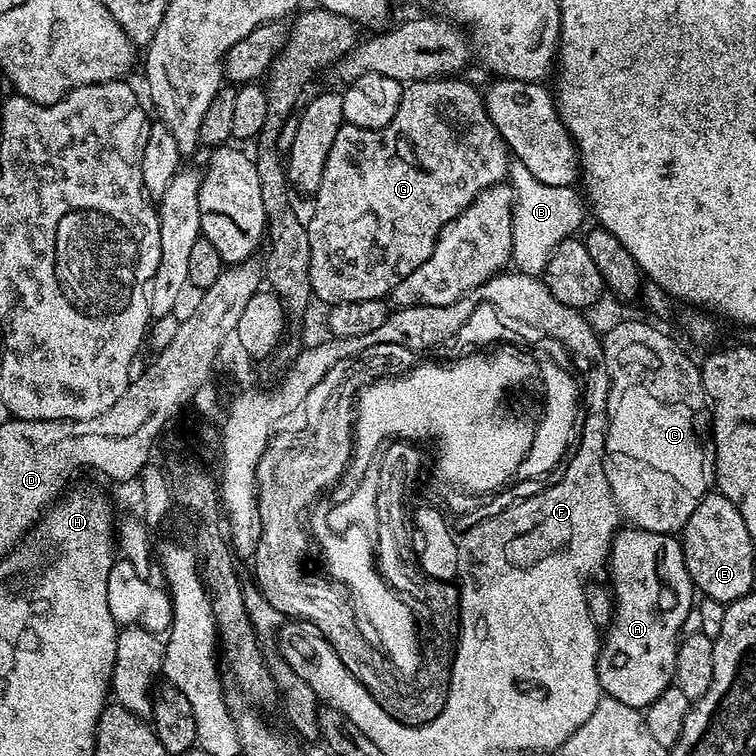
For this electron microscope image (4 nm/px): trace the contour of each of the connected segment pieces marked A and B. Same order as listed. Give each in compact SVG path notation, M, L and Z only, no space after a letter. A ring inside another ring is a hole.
M624 526L612 539L612 551L606 561L607 571L612 571L612 592L616 595L616 613L608 633L603 633L600 655L596 657L596 673L601 693L626 702L631 708L650 707L654 698L662 694L676 675L676 649L680 627L694 612L694 585L684 565L684 549L675 535L651 532L635 526Z
M511 159L508 164L508 180L514 191L513 207L513 246L511 261L515 269L528 276L539 277L549 262L550 254L560 245L564 239L569 239L580 224L584 212L586 216L586 204L583 195L575 187L549 186L539 182L522 162Z

